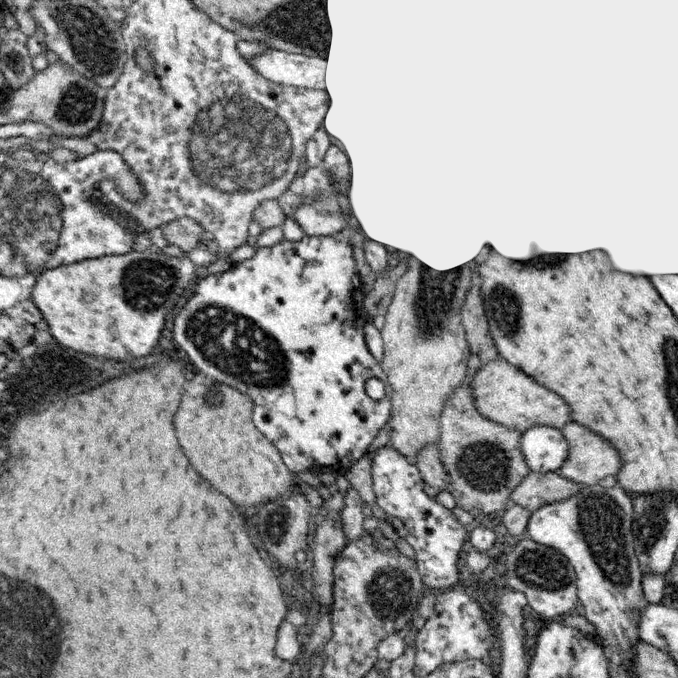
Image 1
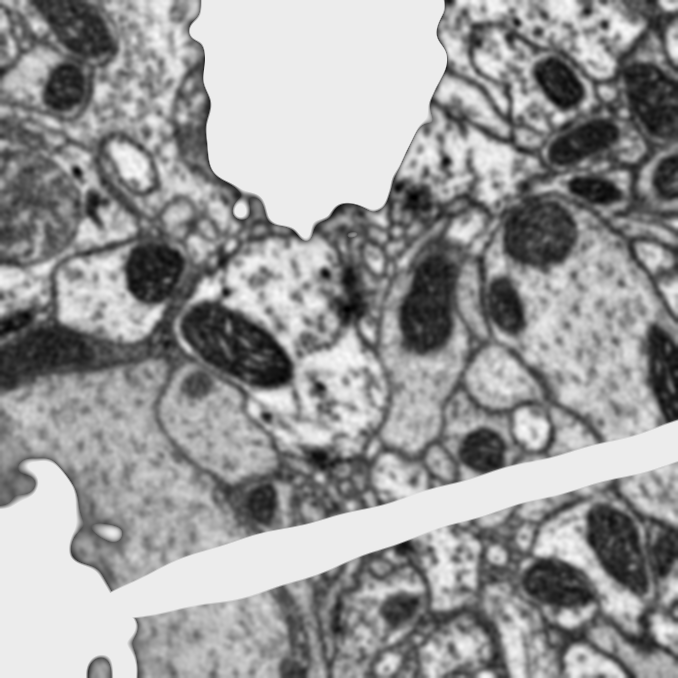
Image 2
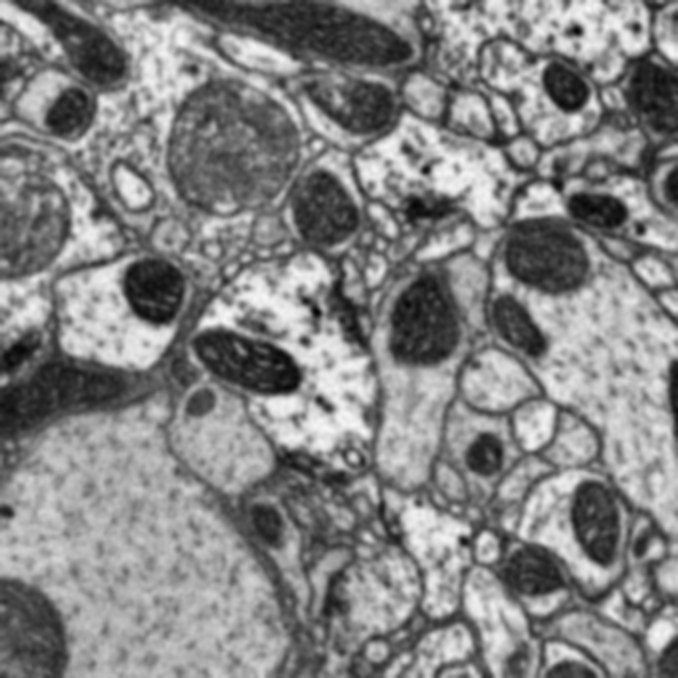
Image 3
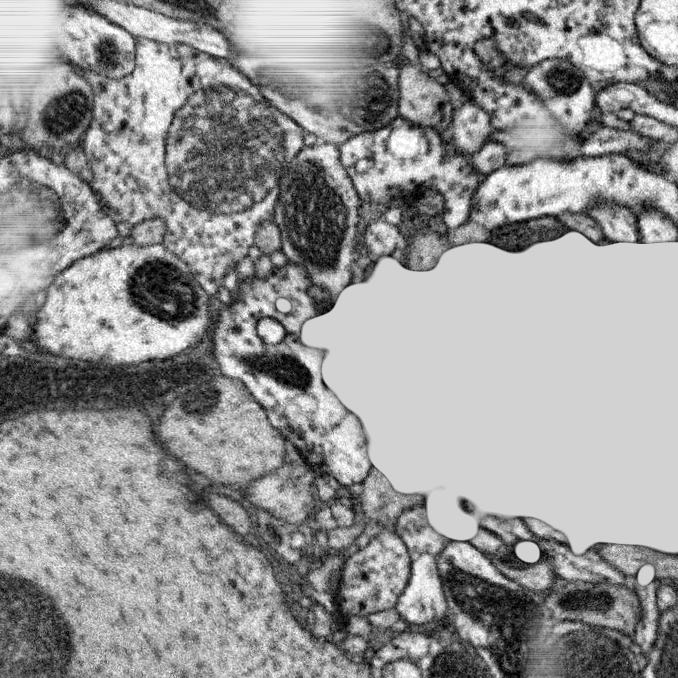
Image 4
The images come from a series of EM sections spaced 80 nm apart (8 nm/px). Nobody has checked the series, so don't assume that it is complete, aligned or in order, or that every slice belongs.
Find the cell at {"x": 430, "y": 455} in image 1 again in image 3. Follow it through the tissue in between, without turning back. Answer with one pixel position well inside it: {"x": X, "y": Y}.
{"x": 451, "y": 482}

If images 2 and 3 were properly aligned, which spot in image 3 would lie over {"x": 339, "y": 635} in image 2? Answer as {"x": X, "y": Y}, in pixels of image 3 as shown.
{"x": 333, "y": 612}

